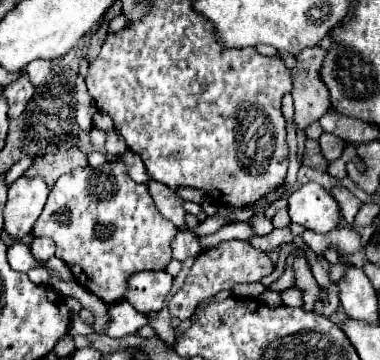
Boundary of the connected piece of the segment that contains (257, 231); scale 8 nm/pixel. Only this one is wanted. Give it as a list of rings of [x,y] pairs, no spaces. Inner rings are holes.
[[[264,211],[256,213],[256,215],[252,217],[250,225],[252,225],[254,235],[268,235],[268,233],[274,229],[274,227],[272,227],[272,221],[266,217],[266,213],[264,213]]]

